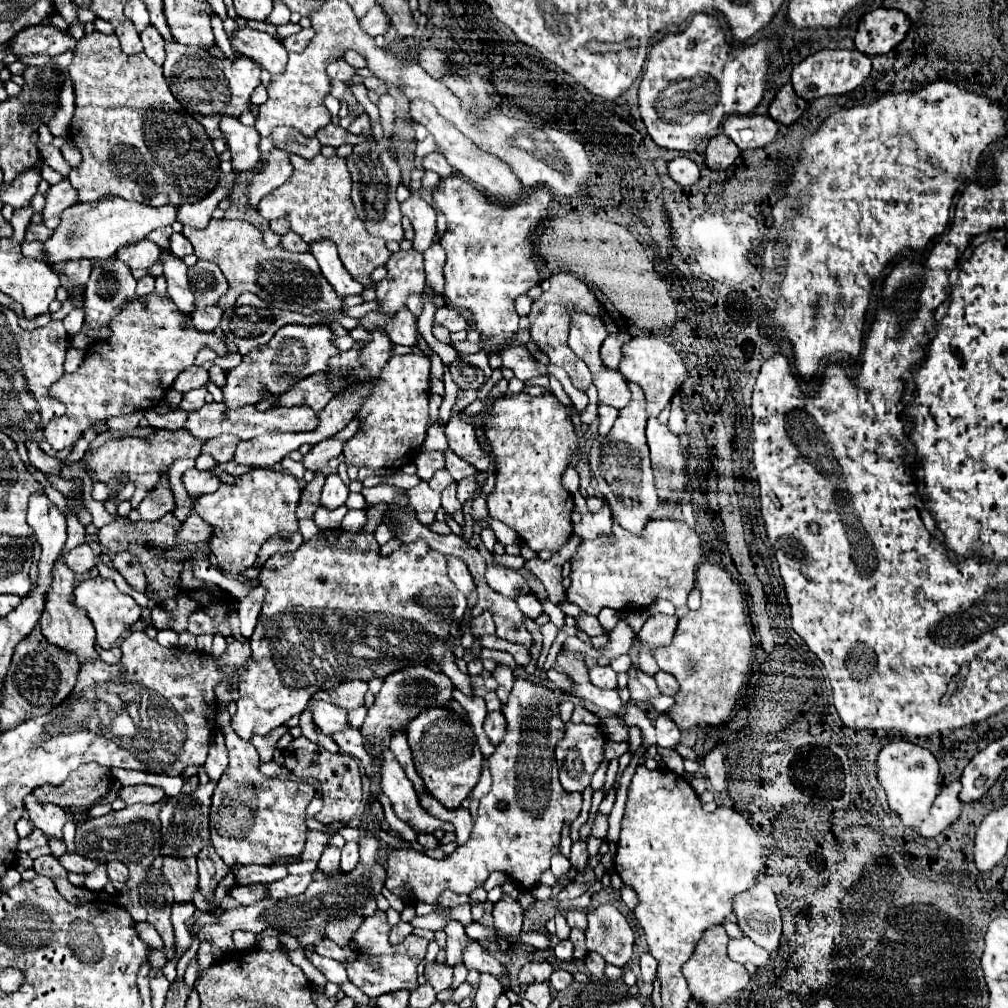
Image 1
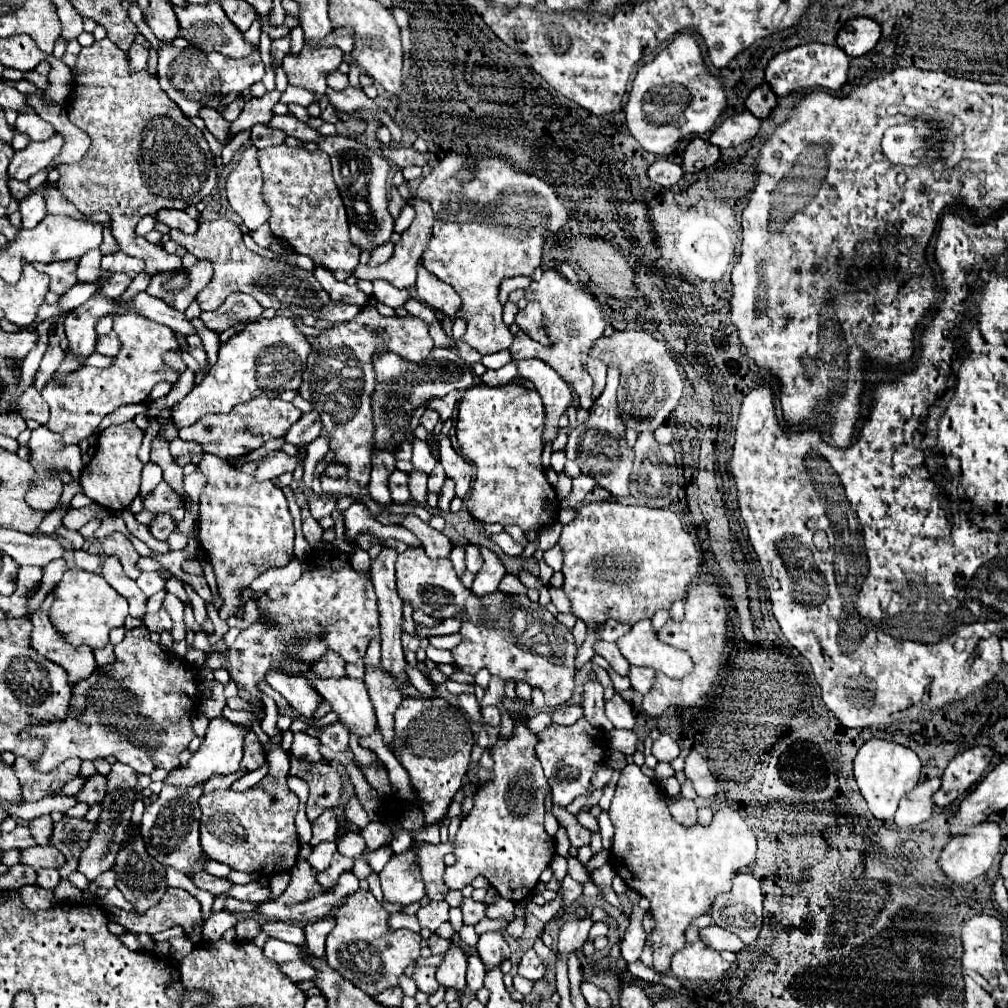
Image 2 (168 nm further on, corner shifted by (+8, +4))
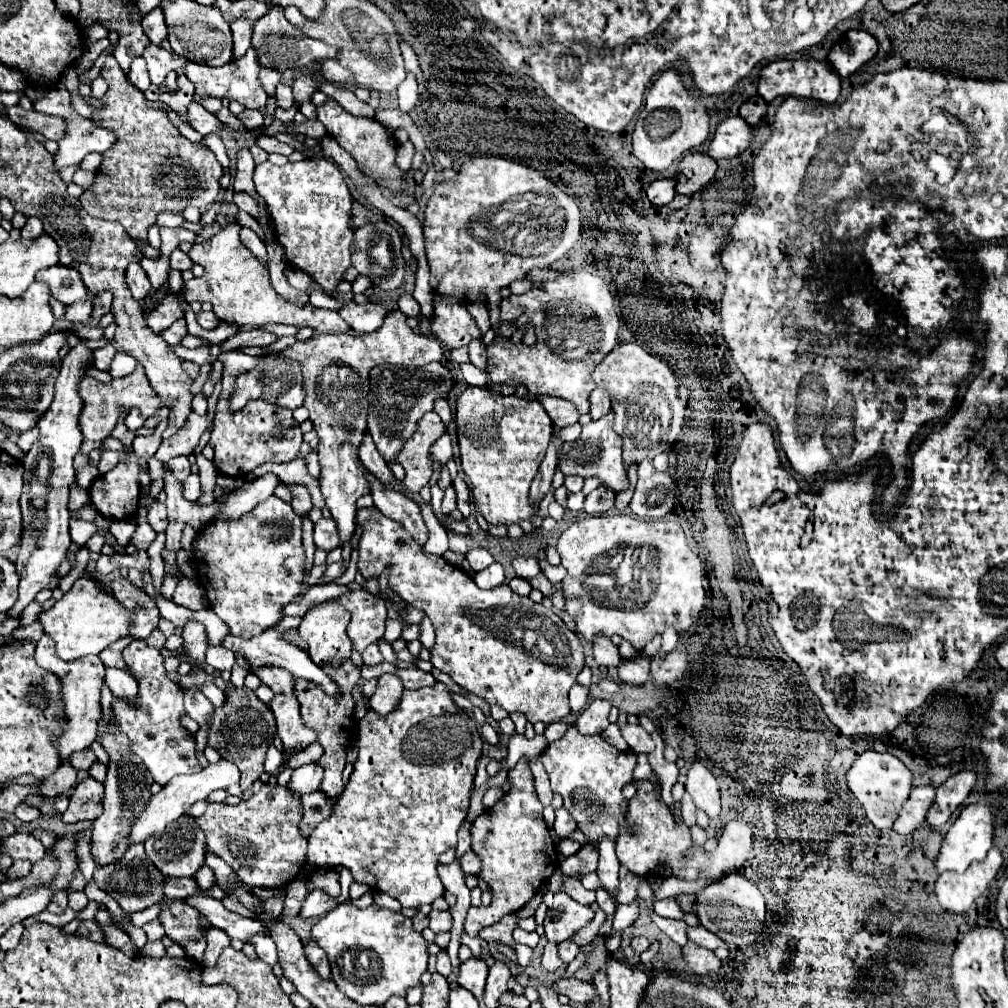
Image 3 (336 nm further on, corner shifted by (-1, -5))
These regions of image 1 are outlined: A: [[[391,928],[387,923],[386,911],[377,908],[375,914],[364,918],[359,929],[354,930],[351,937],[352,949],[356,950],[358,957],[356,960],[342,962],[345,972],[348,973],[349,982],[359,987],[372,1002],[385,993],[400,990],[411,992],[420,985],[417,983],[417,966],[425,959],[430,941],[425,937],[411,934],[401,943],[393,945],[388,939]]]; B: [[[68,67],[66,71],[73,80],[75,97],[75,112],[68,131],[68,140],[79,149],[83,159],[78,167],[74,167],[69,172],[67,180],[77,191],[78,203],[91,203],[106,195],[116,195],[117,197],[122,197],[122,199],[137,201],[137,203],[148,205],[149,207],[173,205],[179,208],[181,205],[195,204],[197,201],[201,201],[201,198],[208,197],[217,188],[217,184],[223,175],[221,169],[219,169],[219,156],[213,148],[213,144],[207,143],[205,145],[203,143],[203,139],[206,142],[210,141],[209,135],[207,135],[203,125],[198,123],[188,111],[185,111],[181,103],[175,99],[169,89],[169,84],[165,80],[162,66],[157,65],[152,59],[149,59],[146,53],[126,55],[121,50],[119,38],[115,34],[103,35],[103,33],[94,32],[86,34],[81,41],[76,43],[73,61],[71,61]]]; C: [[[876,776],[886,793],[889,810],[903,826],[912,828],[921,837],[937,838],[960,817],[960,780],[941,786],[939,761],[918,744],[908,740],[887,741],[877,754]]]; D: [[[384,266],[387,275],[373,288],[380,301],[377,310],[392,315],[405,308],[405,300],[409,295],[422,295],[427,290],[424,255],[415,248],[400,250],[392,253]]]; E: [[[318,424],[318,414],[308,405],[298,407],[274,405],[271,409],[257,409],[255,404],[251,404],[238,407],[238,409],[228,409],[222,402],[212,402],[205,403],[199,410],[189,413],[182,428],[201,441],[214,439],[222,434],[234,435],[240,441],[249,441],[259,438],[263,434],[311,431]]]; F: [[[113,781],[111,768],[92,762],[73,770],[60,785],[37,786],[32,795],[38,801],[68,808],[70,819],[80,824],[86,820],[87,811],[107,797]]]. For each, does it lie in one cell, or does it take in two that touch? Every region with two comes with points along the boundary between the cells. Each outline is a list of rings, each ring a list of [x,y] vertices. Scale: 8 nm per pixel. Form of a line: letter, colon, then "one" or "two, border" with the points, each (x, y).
A: one
B: one
C: two, border (941, 786), (927, 813), (912, 828)
D: one
E: one
F: one

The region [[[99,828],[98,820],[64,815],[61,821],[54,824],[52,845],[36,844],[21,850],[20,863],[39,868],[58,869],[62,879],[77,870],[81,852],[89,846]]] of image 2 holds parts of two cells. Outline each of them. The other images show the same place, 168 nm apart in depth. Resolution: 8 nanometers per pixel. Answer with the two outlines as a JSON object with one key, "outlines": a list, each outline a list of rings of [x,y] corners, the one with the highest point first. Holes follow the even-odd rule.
{"outlines":[[[[67,815],[54,824],[52,845],[57,847],[67,860],[66,865],[59,868],[62,879],[68,879],[69,875],[77,870],[81,852],[89,846],[89,841],[96,834],[97,828],[98,820]]],[[[36,844],[20,852],[20,863],[30,865],[35,870],[39,868],[54,868],[59,870],[60,867],[64,867],[67,863],[66,857],[54,845],[42,846]]]]}

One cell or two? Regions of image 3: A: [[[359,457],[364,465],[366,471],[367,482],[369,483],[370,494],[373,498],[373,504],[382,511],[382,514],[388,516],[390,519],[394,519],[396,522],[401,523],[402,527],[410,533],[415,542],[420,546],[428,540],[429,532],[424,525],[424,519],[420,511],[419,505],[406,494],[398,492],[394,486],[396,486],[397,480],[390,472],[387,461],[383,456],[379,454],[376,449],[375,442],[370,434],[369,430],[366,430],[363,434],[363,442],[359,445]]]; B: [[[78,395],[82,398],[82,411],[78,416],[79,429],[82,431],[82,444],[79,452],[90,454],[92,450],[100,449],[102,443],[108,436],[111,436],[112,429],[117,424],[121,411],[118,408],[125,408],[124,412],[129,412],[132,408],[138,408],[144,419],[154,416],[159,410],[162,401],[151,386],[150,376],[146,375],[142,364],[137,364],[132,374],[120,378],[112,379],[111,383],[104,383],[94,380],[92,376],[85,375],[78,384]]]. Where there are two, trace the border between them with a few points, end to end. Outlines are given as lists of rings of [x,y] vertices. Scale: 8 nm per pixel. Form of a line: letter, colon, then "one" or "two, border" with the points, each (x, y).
A: two, border (366, 470), (370, 470), (383, 482), (394, 485)
B: one

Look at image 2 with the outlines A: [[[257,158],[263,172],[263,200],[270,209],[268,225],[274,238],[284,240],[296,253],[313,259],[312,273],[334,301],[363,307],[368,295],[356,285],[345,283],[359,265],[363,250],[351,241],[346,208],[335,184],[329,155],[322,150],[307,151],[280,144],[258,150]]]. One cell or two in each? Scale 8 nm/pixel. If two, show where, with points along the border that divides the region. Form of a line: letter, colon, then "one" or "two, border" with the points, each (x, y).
A: two, border (315, 266), (317, 264), (324, 265), (339, 280), (344, 282)

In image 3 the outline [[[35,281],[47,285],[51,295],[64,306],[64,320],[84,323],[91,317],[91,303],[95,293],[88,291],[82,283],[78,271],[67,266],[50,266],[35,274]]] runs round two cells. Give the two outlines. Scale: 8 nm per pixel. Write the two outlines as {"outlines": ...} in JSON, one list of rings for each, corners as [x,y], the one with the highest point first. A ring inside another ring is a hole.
{"outlines":[[[[50,266],[35,274],[35,281],[47,285],[51,295],[64,306],[86,301],[89,292],[82,283],[78,271],[67,266]]],[[[90,291],[87,293],[86,301],[77,302],[71,306],[66,306],[66,311],[64,312],[64,320],[68,322],[84,323],[88,322],[91,317],[91,303],[95,298],[95,293]]]]}

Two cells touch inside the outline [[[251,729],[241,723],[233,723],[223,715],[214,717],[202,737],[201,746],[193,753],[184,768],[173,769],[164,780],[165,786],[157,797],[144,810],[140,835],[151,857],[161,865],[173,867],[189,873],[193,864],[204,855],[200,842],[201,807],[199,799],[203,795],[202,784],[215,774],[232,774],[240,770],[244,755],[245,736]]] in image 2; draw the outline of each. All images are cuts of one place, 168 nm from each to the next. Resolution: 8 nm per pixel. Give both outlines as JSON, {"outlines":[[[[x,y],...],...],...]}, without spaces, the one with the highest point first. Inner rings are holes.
{"outlines":[[[[223,715],[214,717],[210,720],[206,733],[202,737],[201,746],[199,746],[196,753],[192,754],[193,756],[189,759],[187,766],[170,771],[164,783],[190,787],[203,784],[215,774],[236,773],[241,769],[240,764],[244,755],[244,740],[245,736],[248,736],[250,732],[251,729],[247,725],[233,723],[233,721],[225,719]]],[[[165,784],[157,801],[144,810],[139,832],[147,852],[161,865],[188,874],[193,864],[204,855],[200,842],[201,795],[202,784],[190,787]]]]}

